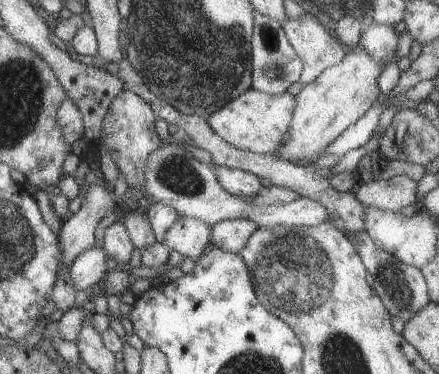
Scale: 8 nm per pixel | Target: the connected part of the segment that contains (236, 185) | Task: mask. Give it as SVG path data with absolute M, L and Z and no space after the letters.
M211 163L209 166L212 168L219 186L232 196L250 197L262 187L259 179L254 174Z

